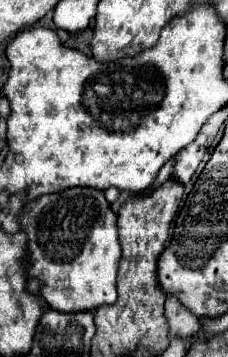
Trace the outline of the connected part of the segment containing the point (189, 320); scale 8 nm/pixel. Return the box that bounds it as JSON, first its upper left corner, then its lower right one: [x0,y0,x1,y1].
[165,297,199,337]

